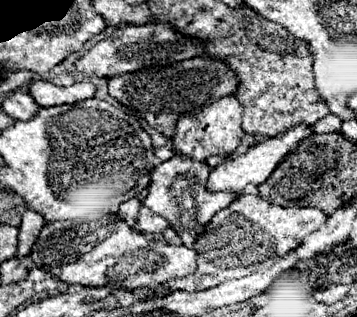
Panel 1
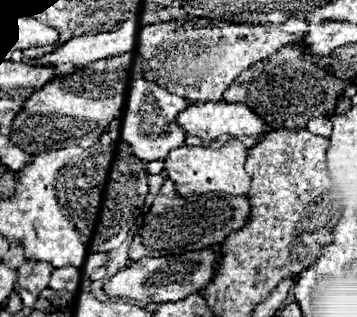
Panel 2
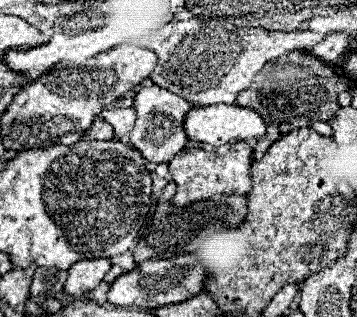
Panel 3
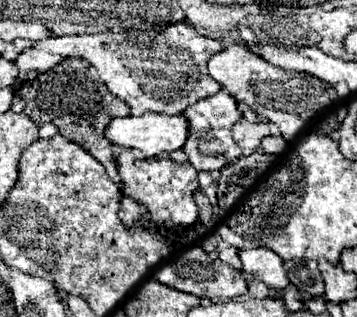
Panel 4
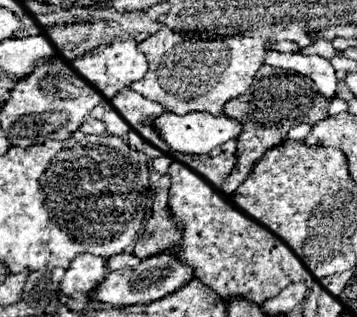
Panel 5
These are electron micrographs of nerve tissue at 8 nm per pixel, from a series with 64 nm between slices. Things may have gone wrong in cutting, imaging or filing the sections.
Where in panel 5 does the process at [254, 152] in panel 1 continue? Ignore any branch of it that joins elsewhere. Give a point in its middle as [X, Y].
[197, 132]

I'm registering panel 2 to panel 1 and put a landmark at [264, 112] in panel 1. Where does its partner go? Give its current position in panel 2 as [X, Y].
[269, 162]

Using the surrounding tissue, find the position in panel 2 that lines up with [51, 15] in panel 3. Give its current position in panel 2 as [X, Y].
[61, 17]

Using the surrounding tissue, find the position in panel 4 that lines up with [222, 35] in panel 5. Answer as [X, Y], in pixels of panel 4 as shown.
[130, 33]

